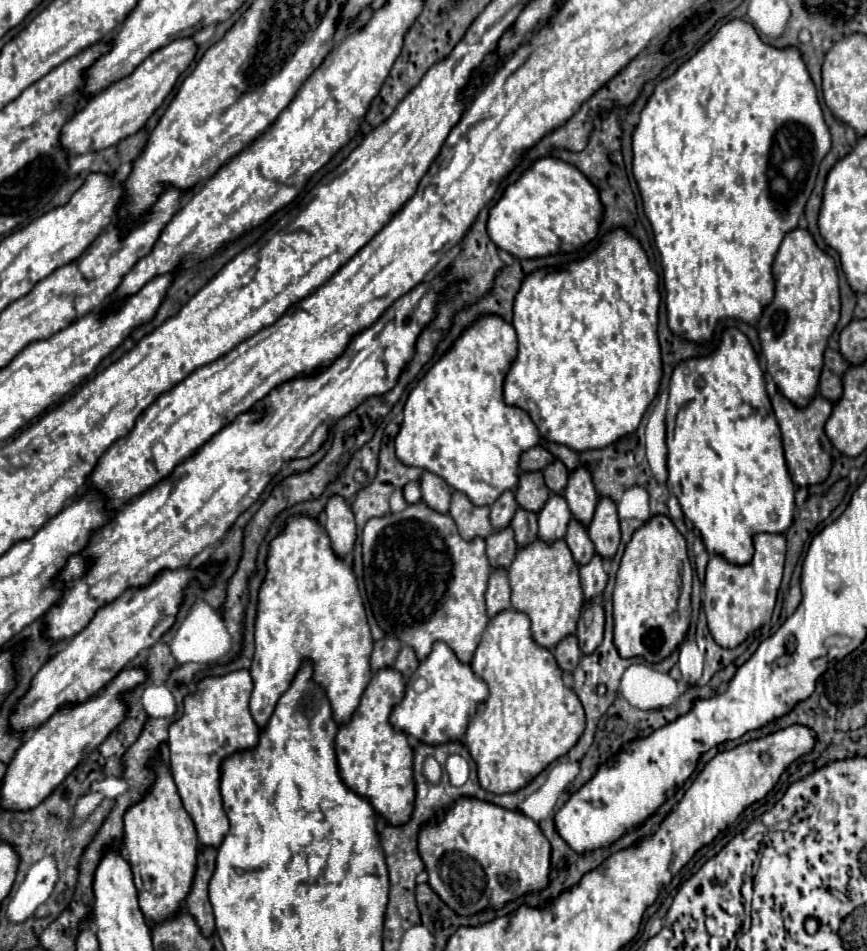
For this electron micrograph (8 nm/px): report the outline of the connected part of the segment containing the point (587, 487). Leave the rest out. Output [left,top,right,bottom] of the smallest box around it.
[564,464,598,526]

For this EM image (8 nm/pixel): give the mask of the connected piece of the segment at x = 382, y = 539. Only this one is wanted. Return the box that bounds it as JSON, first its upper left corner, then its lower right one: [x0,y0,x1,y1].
[362,502,490,662]

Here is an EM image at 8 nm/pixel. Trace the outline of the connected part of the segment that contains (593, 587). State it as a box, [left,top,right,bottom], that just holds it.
[580,556,608,600]

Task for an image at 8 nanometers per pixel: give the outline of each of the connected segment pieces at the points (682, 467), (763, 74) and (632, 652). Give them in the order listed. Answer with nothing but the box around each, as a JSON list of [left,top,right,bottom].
[[666,328,794,564],[632,18,830,342],[614,514,692,662]]

